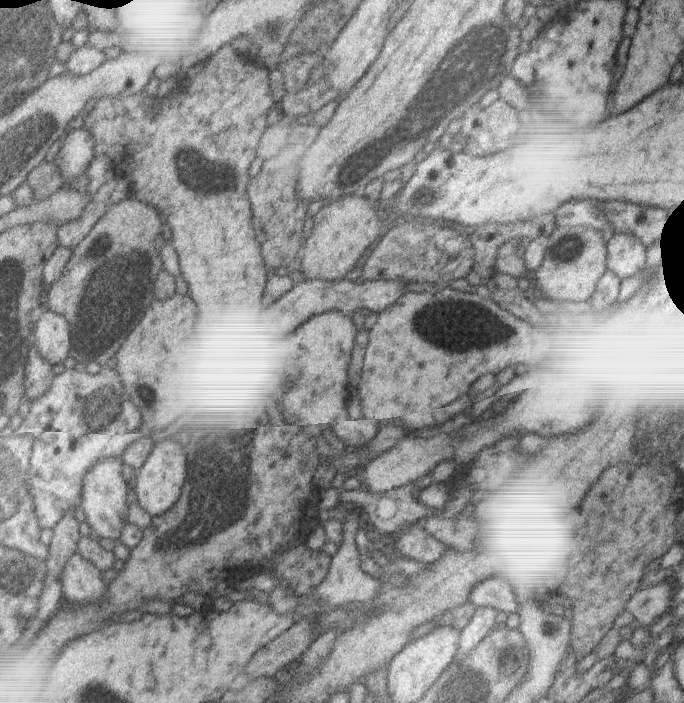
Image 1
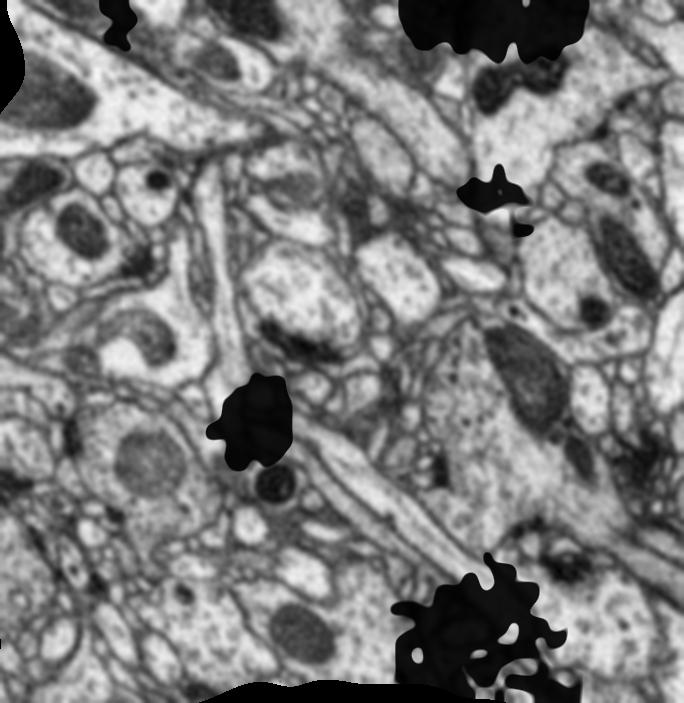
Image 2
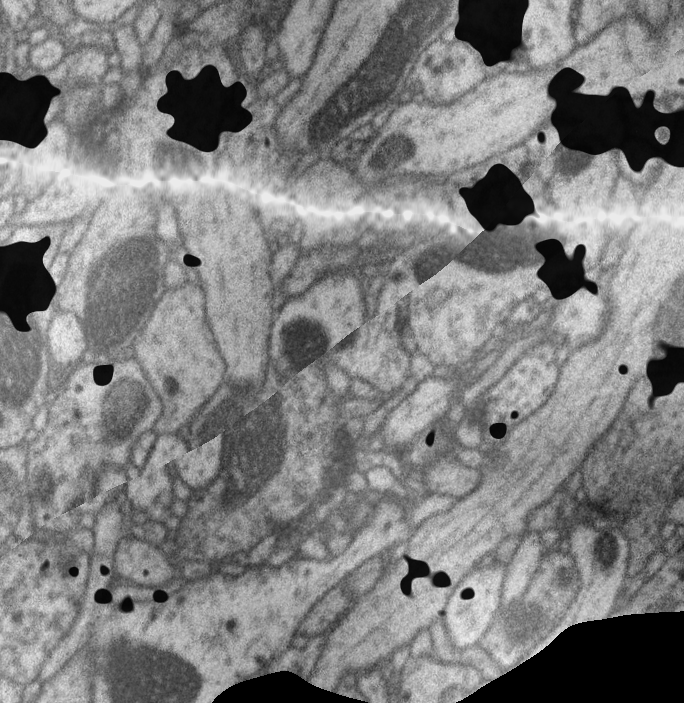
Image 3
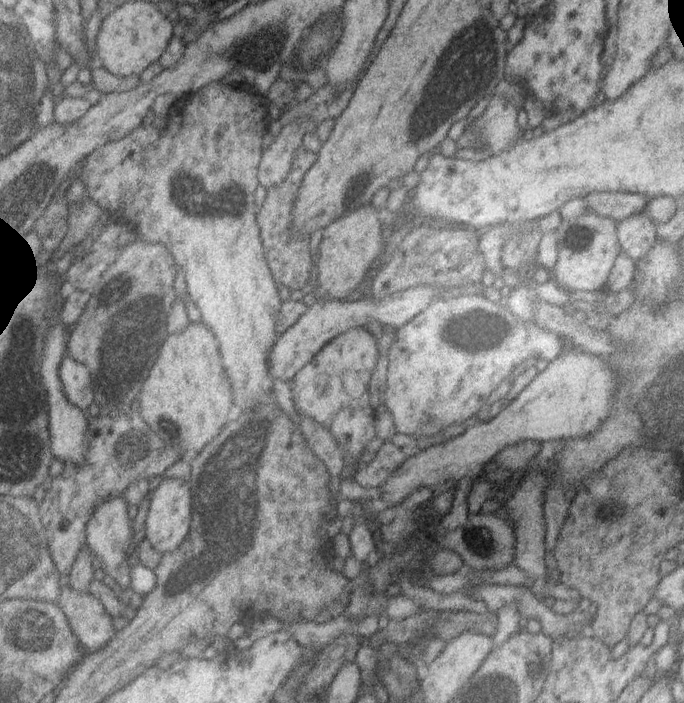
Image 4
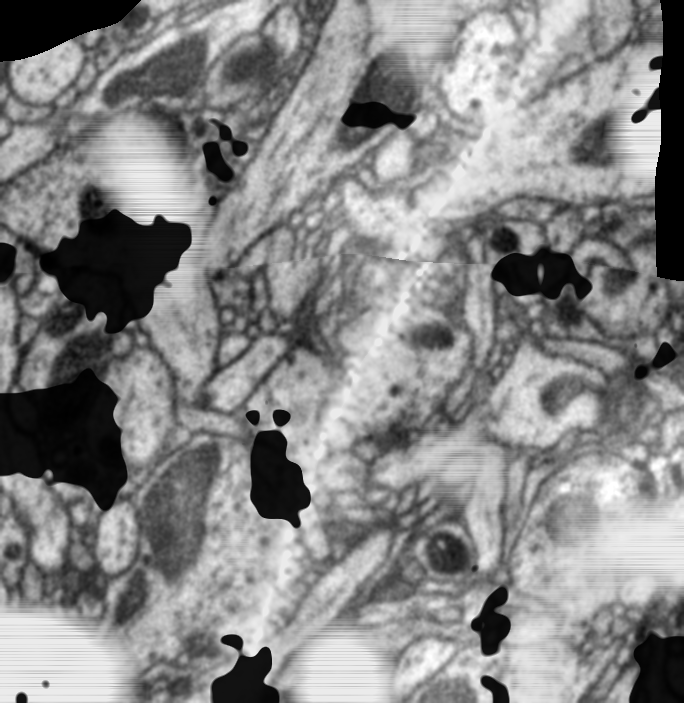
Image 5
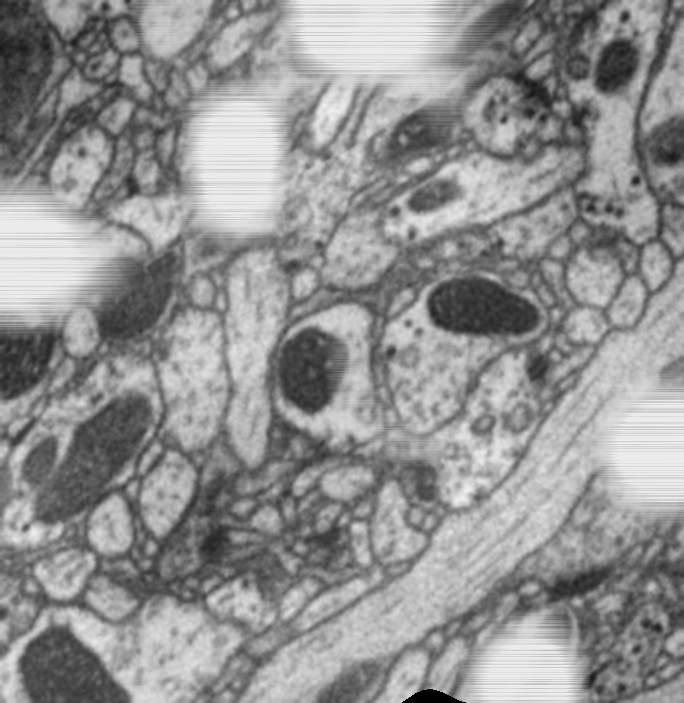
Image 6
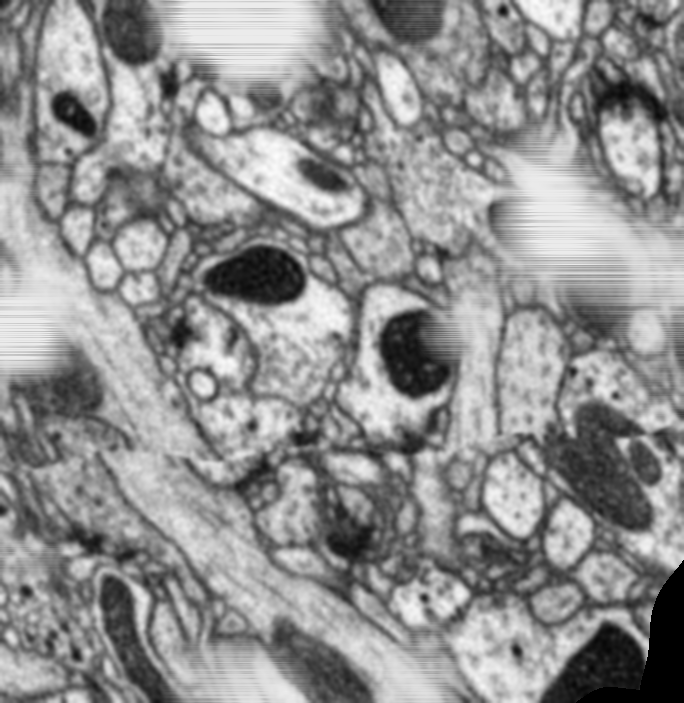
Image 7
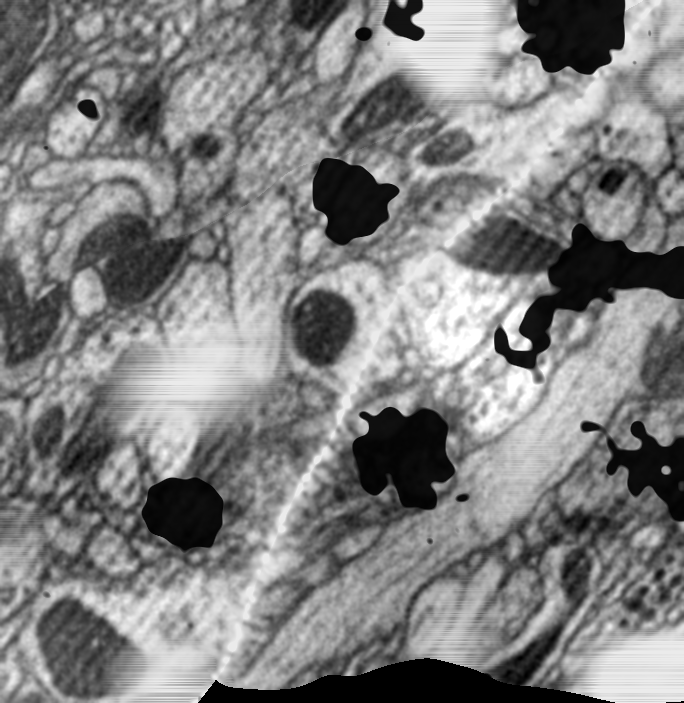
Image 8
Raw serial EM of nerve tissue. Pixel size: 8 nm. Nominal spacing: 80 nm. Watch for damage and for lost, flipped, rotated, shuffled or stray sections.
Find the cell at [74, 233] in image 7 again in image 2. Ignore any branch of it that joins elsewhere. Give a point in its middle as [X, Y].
[94, 172]

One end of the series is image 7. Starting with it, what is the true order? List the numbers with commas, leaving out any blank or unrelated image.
7, 6, 8, 3, 1, 4, 5, 2

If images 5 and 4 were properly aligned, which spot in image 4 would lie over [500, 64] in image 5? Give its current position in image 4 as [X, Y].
[581, 36]

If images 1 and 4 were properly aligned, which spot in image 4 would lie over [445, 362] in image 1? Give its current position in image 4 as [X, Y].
[468, 368]

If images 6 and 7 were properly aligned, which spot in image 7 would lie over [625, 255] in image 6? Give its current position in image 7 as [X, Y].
[109, 213]

